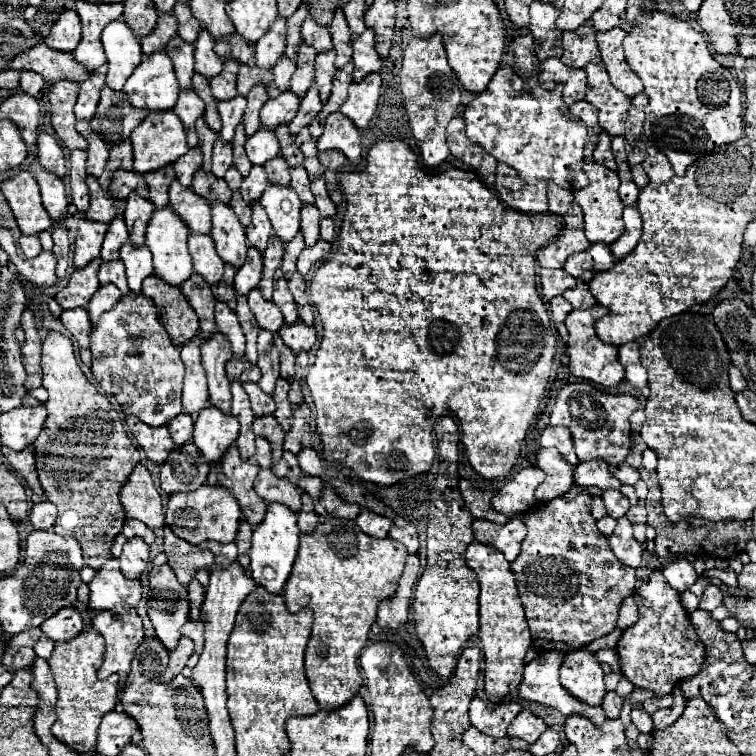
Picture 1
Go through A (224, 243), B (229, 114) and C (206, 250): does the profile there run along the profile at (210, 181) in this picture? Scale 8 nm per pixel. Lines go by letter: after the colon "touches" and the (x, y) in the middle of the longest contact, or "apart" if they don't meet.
A: touches (221, 200)
B: apart
C: apart

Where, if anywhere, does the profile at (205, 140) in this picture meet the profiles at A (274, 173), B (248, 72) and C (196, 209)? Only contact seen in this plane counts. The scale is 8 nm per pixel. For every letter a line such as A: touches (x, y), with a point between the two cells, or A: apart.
A: apart
B: apart
C: apart

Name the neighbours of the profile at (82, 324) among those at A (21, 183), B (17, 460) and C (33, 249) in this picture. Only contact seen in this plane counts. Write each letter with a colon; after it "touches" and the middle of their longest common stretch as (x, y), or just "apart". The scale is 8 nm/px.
A: apart
B: apart
C: apart

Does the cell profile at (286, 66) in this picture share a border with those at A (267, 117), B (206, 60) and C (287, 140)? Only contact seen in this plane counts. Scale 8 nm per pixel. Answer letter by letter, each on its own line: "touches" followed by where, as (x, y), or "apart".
A: touches (279, 93)
B: apart
C: apart

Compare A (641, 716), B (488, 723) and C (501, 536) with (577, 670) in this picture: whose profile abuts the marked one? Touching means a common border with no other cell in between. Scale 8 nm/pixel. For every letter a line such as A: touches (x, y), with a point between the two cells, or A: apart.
A: apart
B: apart
C: apart

